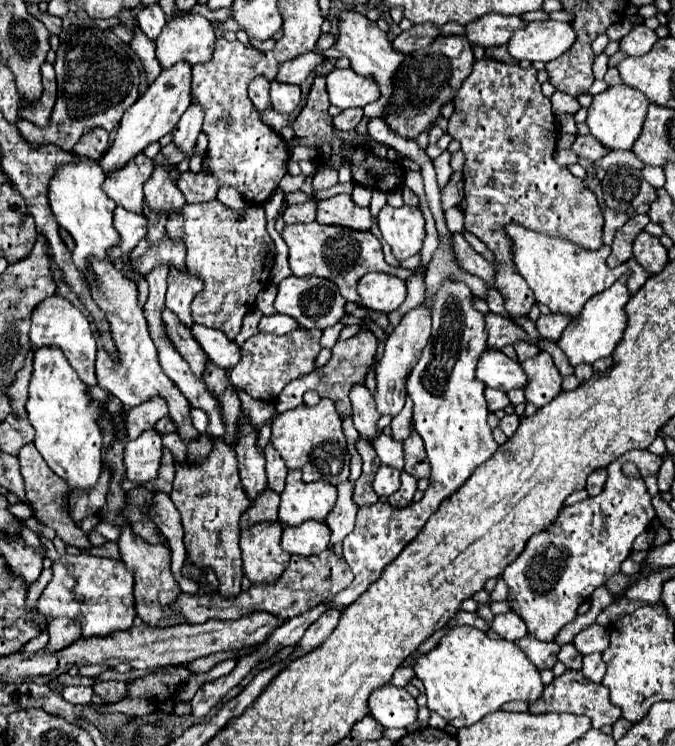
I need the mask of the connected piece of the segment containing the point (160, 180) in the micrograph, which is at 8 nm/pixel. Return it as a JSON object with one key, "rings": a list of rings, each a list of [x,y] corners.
{"rings":[[[156,166],[150,180],[144,184],[144,196],[146,204],[154,212],[164,212],[164,214],[180,212],[186,204],[182,192],[176,188],[176,182],[170,180],[168,172],[162,166]]]}

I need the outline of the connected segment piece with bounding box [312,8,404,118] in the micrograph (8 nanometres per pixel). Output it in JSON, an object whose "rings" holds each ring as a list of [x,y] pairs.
{"rings":[[[338,10],[334,14],[338,18],[338,40],[336,40],[336,46],[330,49],[322,50],[316,45],[312,51],[318,52],[323,56],[326,56],[328,60],[331,61],[339,58],[340,56],[346,56],[352,64],[352,70],[356,70],[358,74],[362,76],[374,76],[374,80],[378,82],[380,86],[380,92],[382,92],[382,98],[374,104],[368,104],[364,108],[364,116],[368,118],[376,118],[384,112],[384,108],[388,106],[388,98],[392,94],[392,76],[396,72],[396,68],[400,66],[400,62],[404,60],[404,56],[400,52],[396,52],[386,36],[386,32],[382,32],[376,22],[368,20],[364,14],[356,12],[356,10]]]}

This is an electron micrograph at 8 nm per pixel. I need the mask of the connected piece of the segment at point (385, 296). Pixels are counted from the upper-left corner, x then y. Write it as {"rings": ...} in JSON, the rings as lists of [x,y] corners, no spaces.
{"rings":[[[370,272],[360,278],[358,294],[366,308],[376,312],[394,312],[406,298],[406,282],[392,274]]]}

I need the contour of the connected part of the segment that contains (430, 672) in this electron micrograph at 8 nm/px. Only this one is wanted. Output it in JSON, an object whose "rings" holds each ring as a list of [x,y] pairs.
{"rings":[[[454,626],[446,636],[440,638],[434,650],[416,662],[414,670],[416,678],[424,682],[428,708],[438,712],[456,728],[472,726],[486,714],[500,710],[512,700],[532,704],[542,696],[544,690],[538,668],[516,644],[492,640],[482,630],[470,626]]]}

